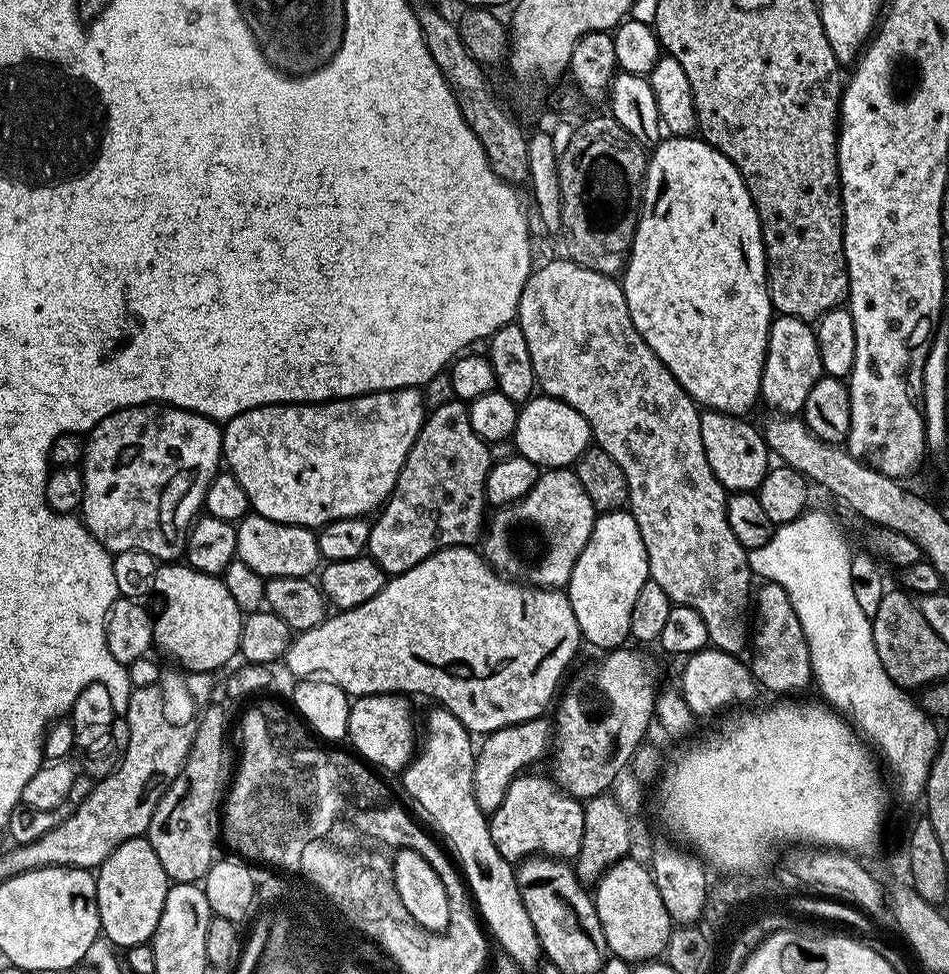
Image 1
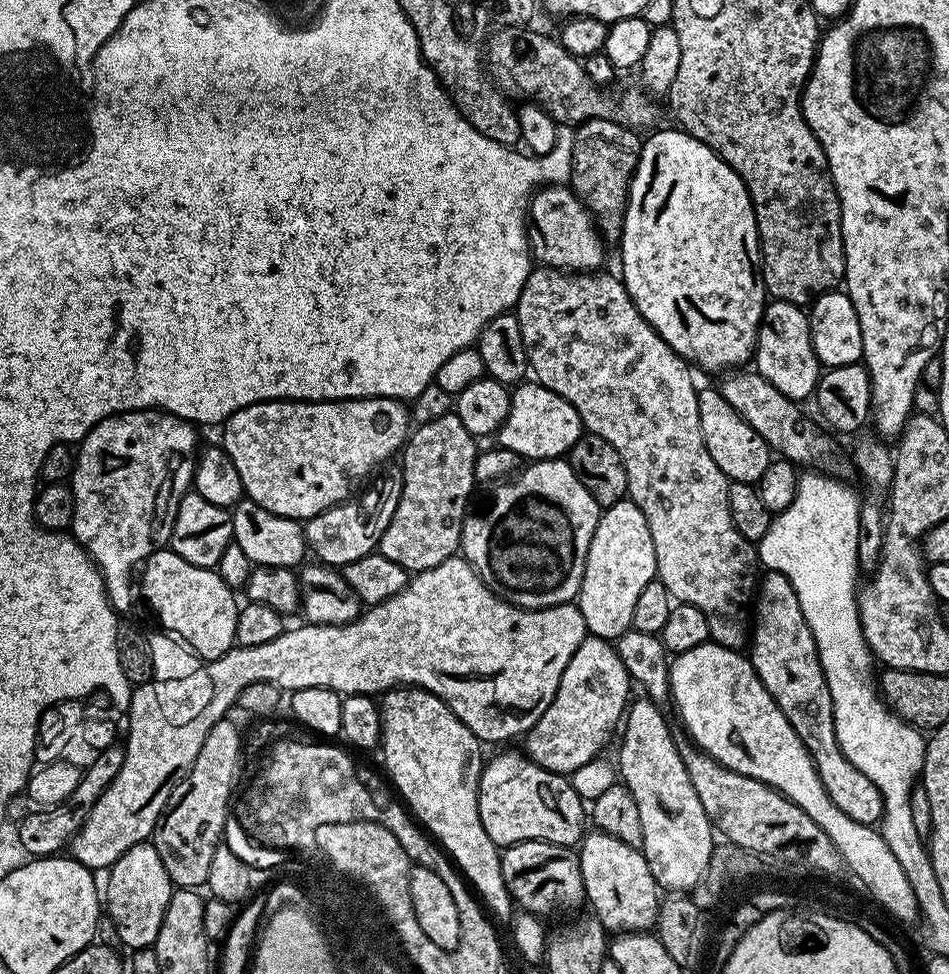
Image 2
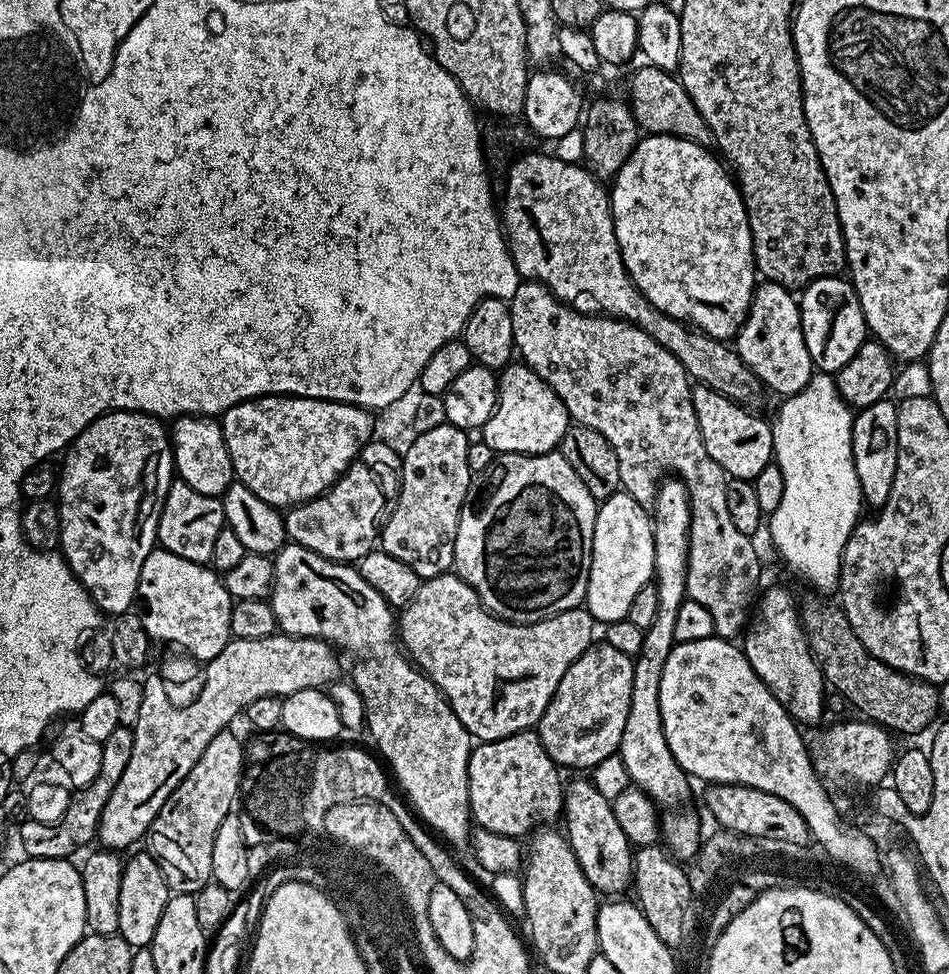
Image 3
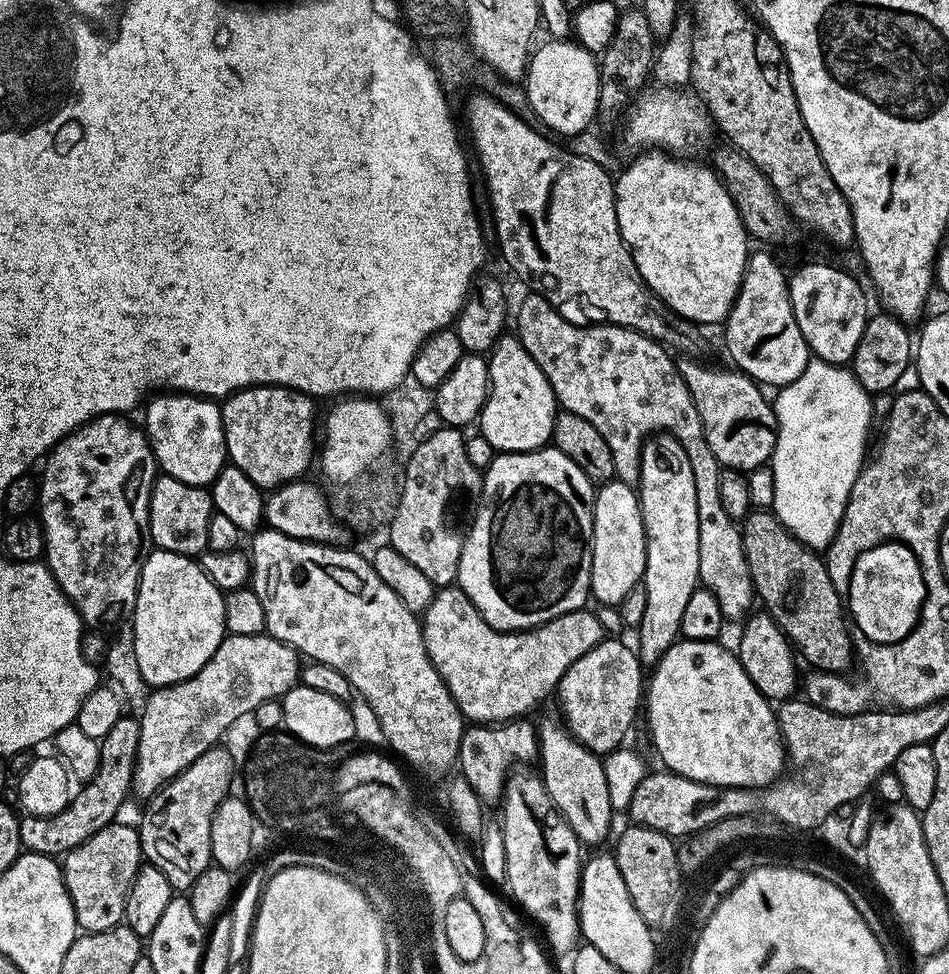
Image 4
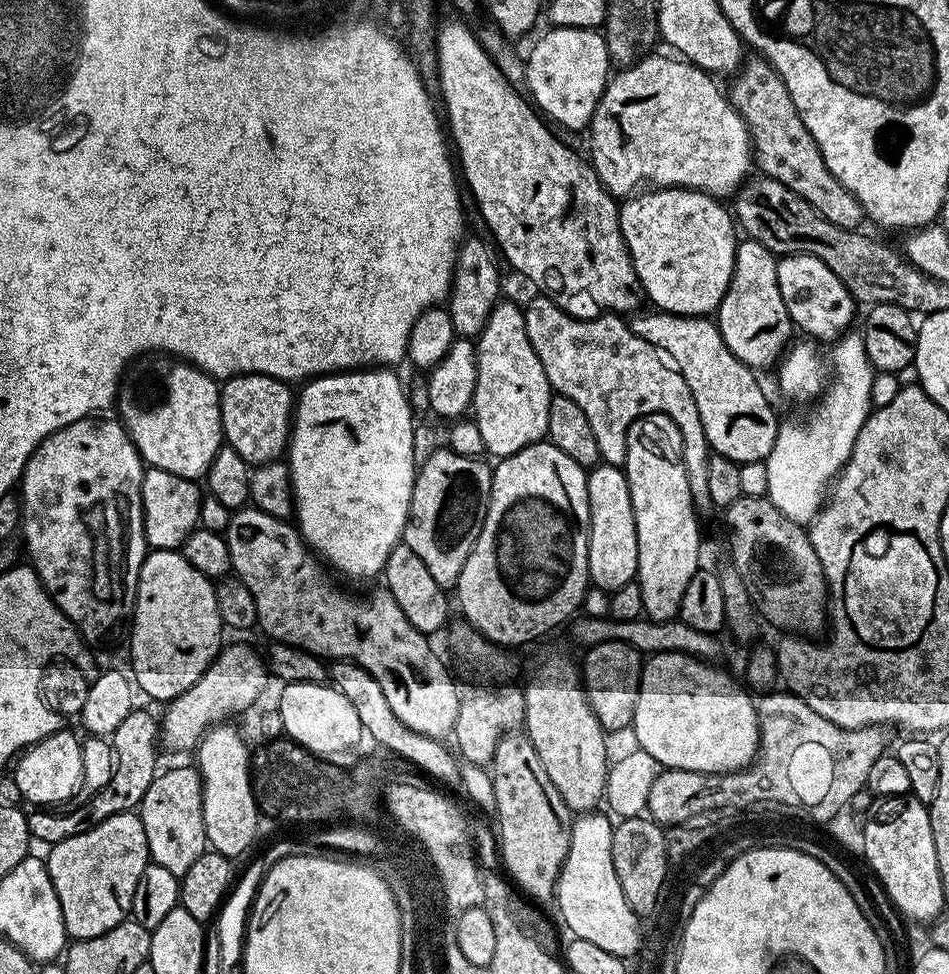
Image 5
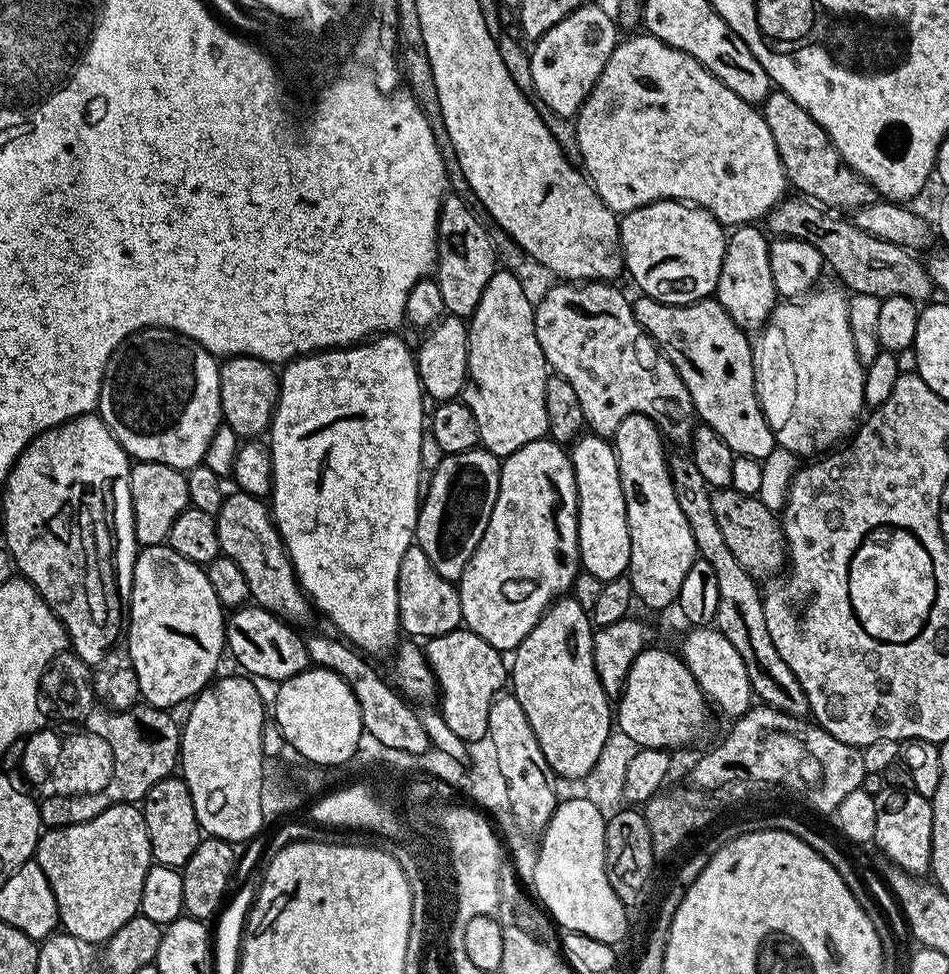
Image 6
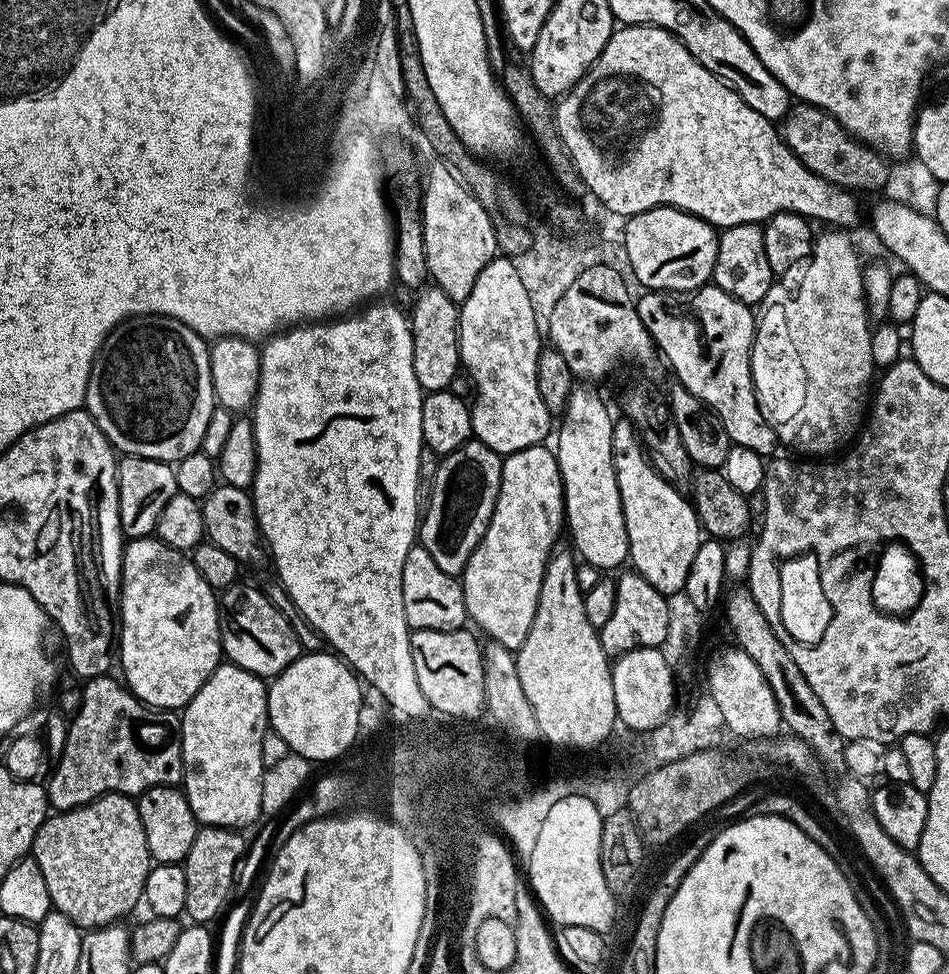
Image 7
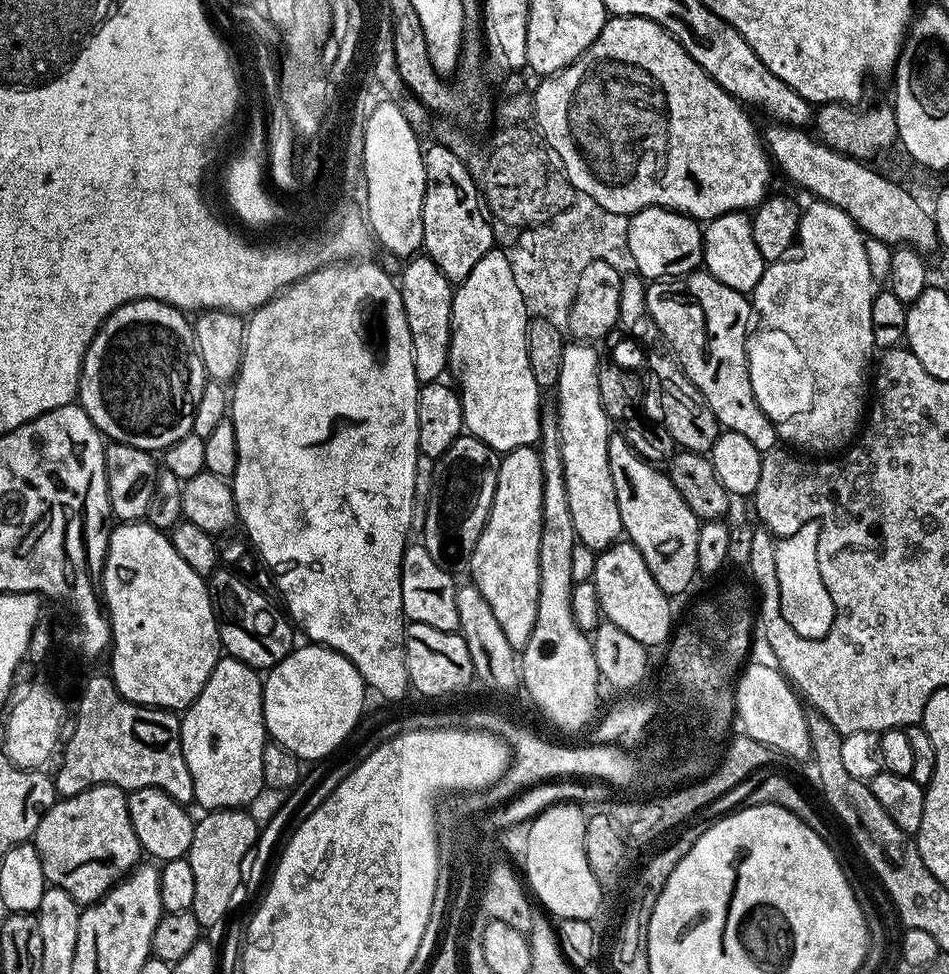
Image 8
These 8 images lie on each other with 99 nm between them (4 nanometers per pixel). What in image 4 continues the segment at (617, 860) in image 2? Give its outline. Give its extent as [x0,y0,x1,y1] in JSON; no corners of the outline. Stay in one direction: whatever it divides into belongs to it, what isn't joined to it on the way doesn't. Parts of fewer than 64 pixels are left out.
[538,719,614,845]

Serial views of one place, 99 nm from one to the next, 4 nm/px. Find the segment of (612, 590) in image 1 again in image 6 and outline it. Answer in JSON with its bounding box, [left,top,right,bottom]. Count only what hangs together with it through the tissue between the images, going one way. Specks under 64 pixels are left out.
[570,434,630,580]

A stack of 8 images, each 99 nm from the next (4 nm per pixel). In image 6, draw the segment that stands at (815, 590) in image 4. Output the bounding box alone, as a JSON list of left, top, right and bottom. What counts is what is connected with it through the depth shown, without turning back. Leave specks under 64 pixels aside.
[712,488,786,582]

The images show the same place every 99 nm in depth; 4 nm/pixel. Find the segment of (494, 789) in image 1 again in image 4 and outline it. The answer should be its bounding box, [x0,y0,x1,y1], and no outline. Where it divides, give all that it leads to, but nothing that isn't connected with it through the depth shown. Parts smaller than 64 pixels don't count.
[558,638,646,754]

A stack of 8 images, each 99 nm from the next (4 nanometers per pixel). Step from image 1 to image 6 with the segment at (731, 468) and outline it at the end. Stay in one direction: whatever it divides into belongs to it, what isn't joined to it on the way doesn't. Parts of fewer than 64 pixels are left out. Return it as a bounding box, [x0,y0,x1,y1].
[632,294,778,462]

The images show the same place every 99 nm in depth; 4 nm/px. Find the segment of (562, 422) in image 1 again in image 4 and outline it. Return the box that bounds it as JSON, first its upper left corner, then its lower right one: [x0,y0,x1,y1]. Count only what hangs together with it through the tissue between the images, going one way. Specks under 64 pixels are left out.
[478,334,558,453]

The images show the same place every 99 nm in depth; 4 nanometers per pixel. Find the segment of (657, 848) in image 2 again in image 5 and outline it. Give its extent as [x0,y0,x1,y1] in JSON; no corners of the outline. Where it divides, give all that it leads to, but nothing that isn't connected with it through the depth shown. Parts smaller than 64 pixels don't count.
[624,412,701,620]

